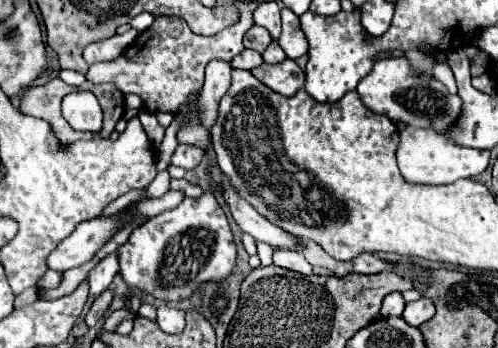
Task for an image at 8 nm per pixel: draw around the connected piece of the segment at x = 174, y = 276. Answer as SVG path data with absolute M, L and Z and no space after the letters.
M206 191L198 199L186 197L176 209L164 211L162 215L136 227L130 233L128 241L122 247L118 247L118 265L120 275L130 291L142 291L152 295L154 299L176 303L190 299L206 281L222 281L230 277L236 265L236 255L236 243L228 219L216 201L216 195L212 191Z

